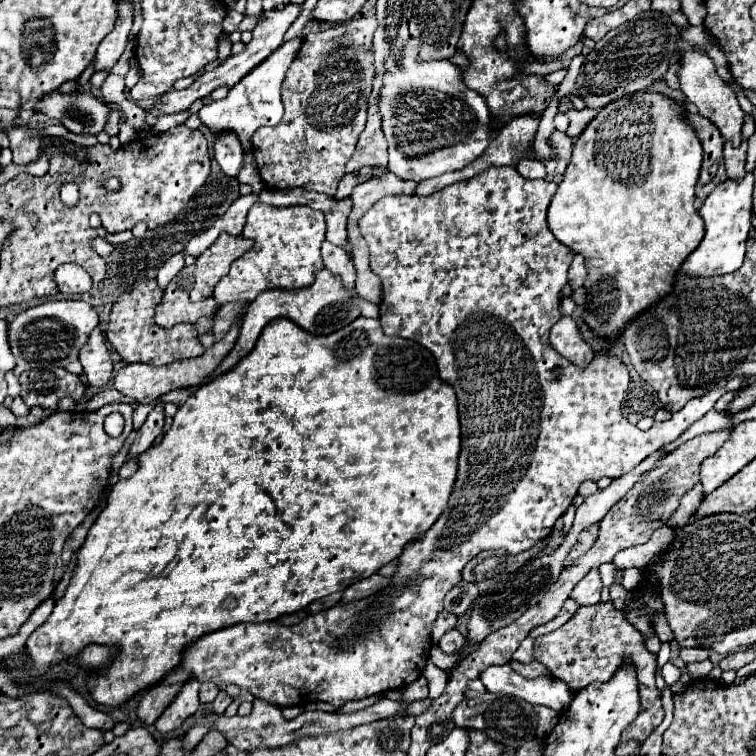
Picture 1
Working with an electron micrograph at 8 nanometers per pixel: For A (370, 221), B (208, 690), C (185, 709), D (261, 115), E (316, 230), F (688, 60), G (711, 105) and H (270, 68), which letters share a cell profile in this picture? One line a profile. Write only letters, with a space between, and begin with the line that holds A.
A
B
C
D H
E
F G

